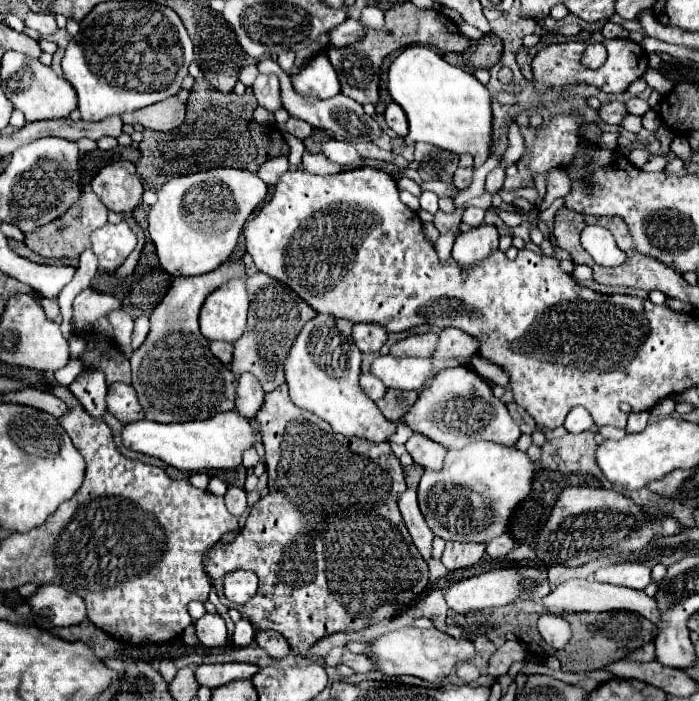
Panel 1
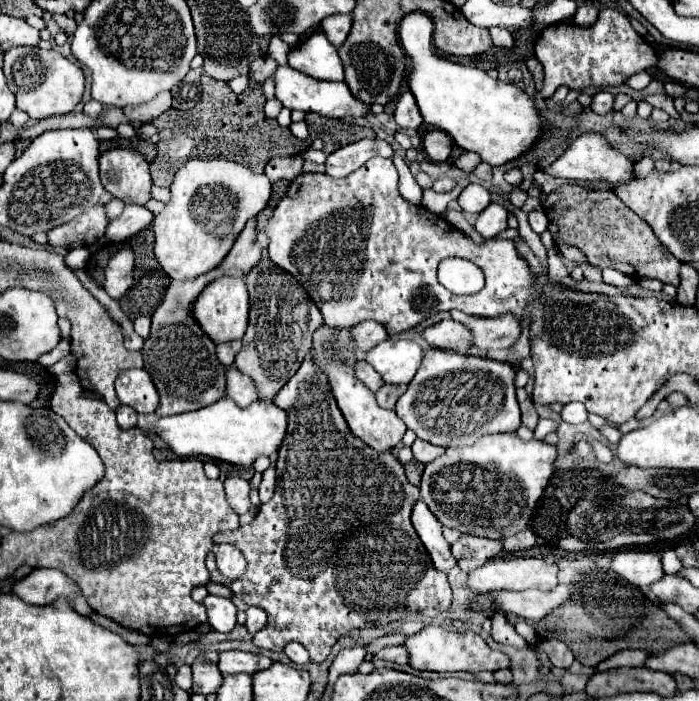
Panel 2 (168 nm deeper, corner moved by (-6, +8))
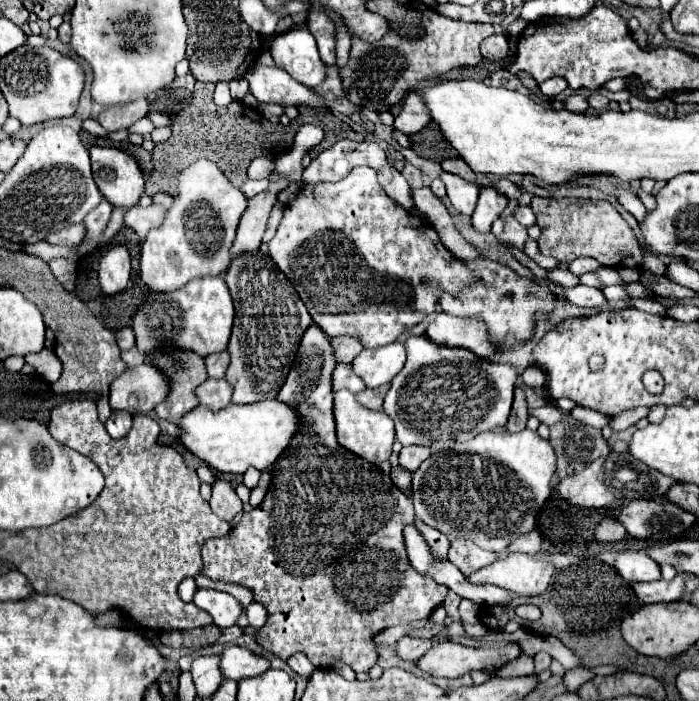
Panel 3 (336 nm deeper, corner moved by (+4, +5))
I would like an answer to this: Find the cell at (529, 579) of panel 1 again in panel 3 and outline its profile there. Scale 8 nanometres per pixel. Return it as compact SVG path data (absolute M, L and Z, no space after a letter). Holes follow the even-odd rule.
M508 555L468 577L470 583L492 583L518 595L542 595L554 575L554 565L532 555Z

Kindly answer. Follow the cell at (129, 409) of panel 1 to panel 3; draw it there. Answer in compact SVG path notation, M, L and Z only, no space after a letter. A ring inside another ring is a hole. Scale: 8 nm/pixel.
M150 363L126 369L120 377L110 383L110 407L114 411L128 411L130 415L146 415L156 407L156 403L164 399L164 395L168 395L168 383L164 383L160 371L156 371Z

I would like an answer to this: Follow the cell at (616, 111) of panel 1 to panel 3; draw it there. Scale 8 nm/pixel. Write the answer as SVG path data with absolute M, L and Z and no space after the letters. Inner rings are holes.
M572 95L572 97L568 97L568 99L564 101L564 105L566 105L566 109L572 111L572 113L586 113L586 109L590 107L590 105L588 105L588 99L586 99L584 95Z

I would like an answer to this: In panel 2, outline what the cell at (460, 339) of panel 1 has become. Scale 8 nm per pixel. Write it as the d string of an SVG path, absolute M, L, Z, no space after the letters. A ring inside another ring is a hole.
M460 310L450 312L454 320L466 324L472 334L474 334L474 346L482 350L492 350L492 348L510 348L518 342L522 328L520 320L514 318L514 314L502 314L494 318L484 318L484 316L470 316Z

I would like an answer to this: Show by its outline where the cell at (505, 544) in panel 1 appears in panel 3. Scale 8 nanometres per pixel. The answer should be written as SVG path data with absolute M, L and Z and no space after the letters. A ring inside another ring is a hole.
M530 531L530 533L526 533L526 535L520 535L520 537L516 537L510 545L508 545L508 553L530 553L530 555L534 555L534 553L538 553L540 551L540 533L538 531Z

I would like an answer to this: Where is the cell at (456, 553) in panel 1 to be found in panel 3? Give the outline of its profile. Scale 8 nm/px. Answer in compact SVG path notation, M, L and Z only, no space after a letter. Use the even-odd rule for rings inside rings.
M458 537L450 545L448 559L464 573L464 577L468 577L474 571L478 571L478 569L494 563L496 561L496 553L484 551L474 541L464 539L464 537Z

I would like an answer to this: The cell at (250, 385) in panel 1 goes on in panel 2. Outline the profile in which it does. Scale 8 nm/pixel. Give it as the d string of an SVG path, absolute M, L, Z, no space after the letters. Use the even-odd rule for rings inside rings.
M236 368L226 370L226 396L230 400L234 400L238 406L246 406L246 404L258 400L254 382L250 380L250 376L238 372Z

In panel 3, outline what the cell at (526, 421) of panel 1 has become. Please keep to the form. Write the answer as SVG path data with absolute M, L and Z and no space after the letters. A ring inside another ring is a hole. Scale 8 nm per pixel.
M520 387L514 389L514 405L510 411L510 419L506 423L506 429L510 433L518 433L522 429L526 429L526 419L528 419L528 411L526 411L526 397L524 391Z

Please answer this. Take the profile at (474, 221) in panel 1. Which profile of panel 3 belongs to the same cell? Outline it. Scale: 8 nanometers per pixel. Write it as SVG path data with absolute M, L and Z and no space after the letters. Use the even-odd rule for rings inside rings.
M442 173L440 179L446 185L448 199L454 205L454 209L460 211L460 213L464 213L464 215L472 215L474 207L476 207L476 201L478 201L480 187L476 183L464 181L462 177L456 177L452 173Z

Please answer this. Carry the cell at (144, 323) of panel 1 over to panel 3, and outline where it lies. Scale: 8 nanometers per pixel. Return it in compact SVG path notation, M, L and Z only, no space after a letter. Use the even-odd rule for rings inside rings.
M124 327L124 329L116 331L116 341L118 341L120 349L132 349L132 347L136 347L136 337L134 337L132 327Z

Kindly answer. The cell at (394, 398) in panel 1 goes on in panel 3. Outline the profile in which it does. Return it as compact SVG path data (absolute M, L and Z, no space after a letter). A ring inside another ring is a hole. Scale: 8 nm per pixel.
M382 385L382 387L378 387L378 389L366 389L366 391L358 393L356 399L358 399L358 403L362 403L364 407L374 409L374 411L380 411L388 389L390 389L390 385Z

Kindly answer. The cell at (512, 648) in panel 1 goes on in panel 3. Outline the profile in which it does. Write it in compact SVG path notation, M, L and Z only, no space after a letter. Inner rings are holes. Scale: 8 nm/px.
M432 641L430 649L416 661L416 665L434 677L462 677L474 669L482 669L488 673L494 673L502 667L502 655L504 663L514 661L520 655L520 647L516 643L508 643L502 647L466 647L456 641Z

